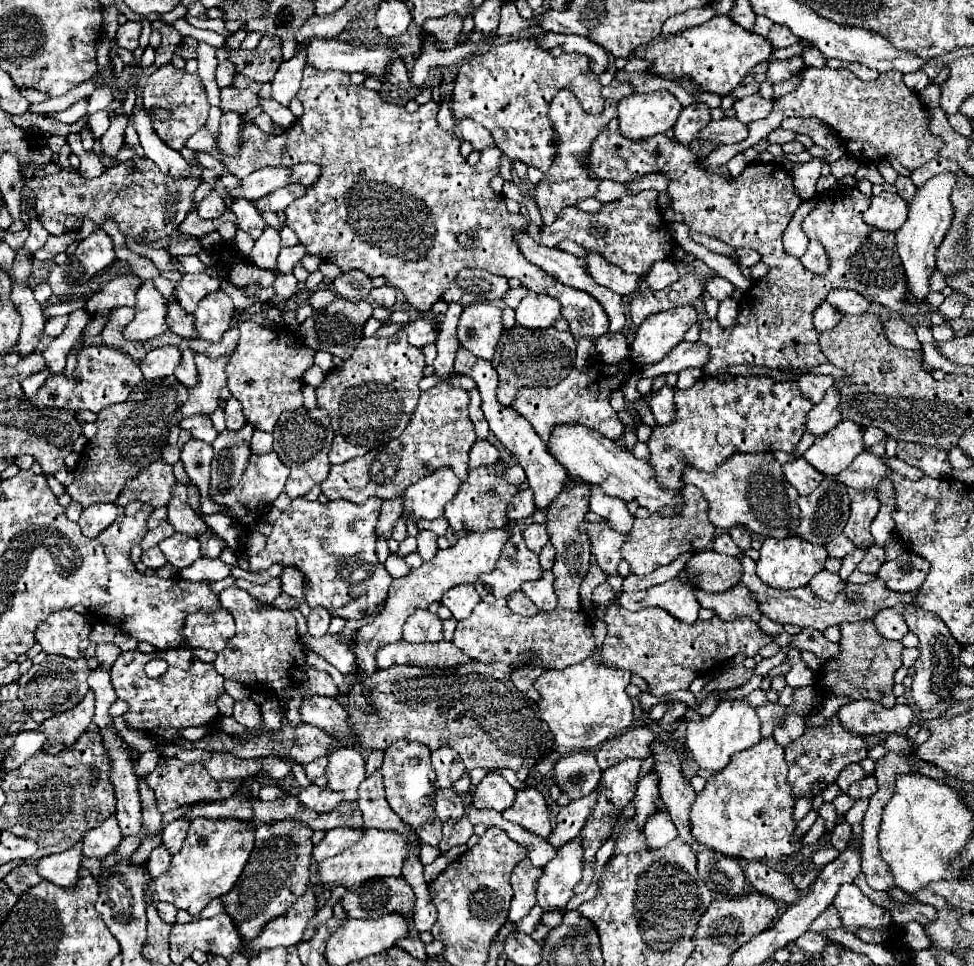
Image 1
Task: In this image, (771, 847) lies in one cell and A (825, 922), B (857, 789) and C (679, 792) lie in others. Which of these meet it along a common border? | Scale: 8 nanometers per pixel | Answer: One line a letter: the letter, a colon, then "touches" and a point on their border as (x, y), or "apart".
A: apart
B: apart
C: touches (690, 828)

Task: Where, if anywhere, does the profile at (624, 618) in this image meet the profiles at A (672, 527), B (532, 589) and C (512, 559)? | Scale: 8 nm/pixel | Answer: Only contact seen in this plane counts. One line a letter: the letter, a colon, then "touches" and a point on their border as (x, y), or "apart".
A: apart
B: apart
C: apart

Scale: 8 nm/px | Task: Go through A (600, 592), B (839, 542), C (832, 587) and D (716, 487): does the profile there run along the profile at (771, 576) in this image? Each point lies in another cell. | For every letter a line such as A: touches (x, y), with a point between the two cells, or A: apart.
A: apart
B: touches (826, 552)
C: touches (815, 575)
D: touches (777, 537)

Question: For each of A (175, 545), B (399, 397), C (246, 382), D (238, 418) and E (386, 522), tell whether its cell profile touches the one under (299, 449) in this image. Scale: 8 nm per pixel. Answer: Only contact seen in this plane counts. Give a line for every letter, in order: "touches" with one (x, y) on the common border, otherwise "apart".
A: apart
B: touches (331, 428)
C: touches (283, 412)
D: apart
E: apart

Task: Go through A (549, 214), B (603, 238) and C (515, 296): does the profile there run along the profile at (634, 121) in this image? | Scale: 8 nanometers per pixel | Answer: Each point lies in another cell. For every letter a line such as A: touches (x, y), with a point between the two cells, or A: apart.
A: touches (617, 108)
B: apart
C: apart

